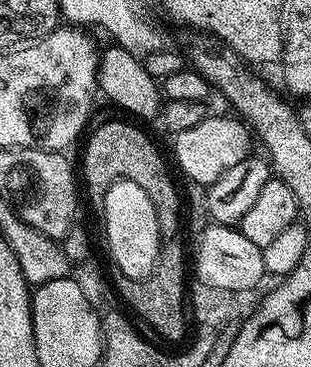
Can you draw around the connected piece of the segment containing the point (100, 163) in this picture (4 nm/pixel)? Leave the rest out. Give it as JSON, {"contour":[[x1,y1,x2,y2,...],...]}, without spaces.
{"contour":[[134,122,131,123,103,123,91,136,86,136,87,144,83,147,83,171,81,167,81,179,87,182,87,191,95,198,95,201,102,200,103,194,108,187,112,187,118,179,133,181,145,189,149,201,153,201,153,209,157,209,157,225,159,226,160,240,175,239,179,235,179,191,171,180,171,171,163,160,161,152,155,148,155,143,142,131]]}

